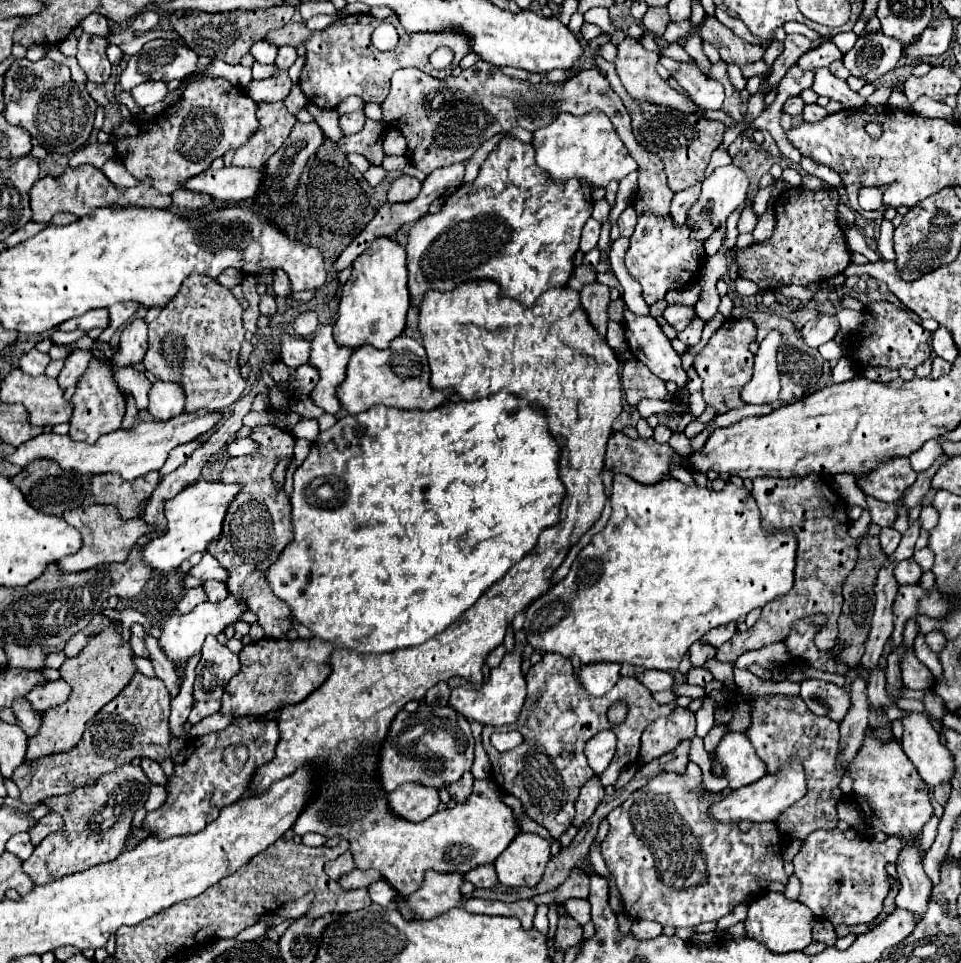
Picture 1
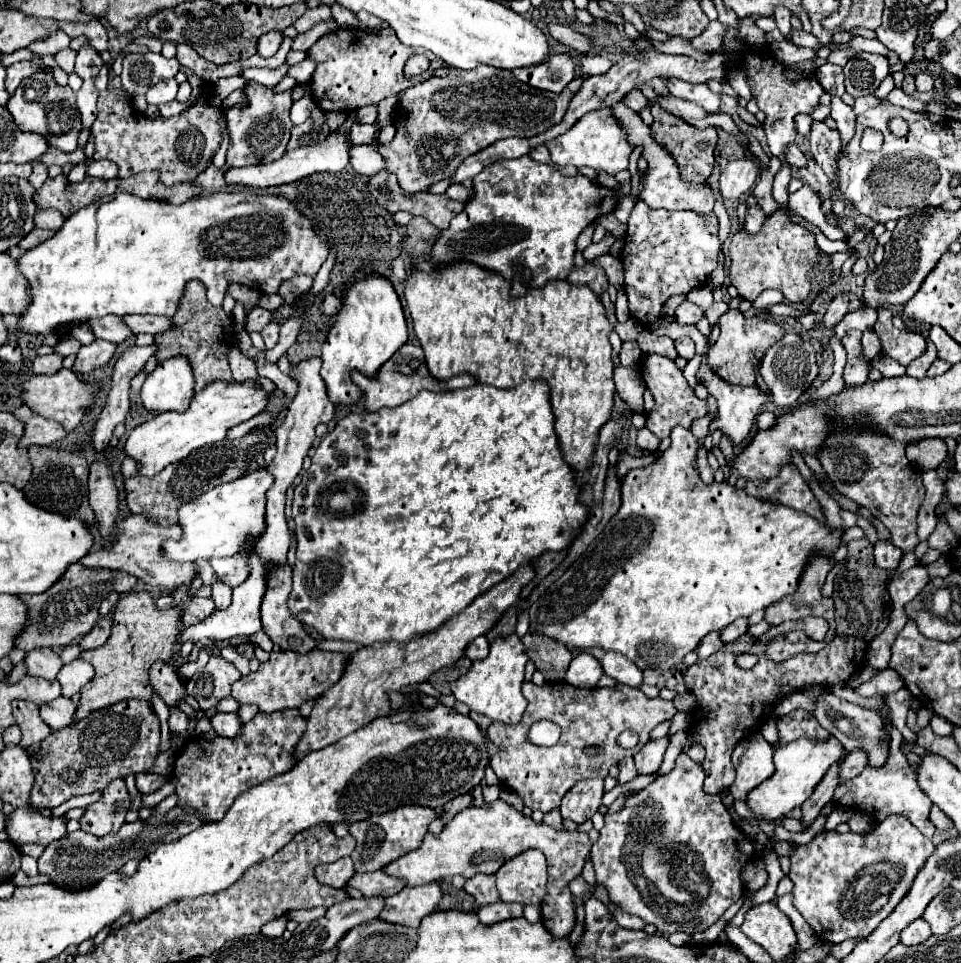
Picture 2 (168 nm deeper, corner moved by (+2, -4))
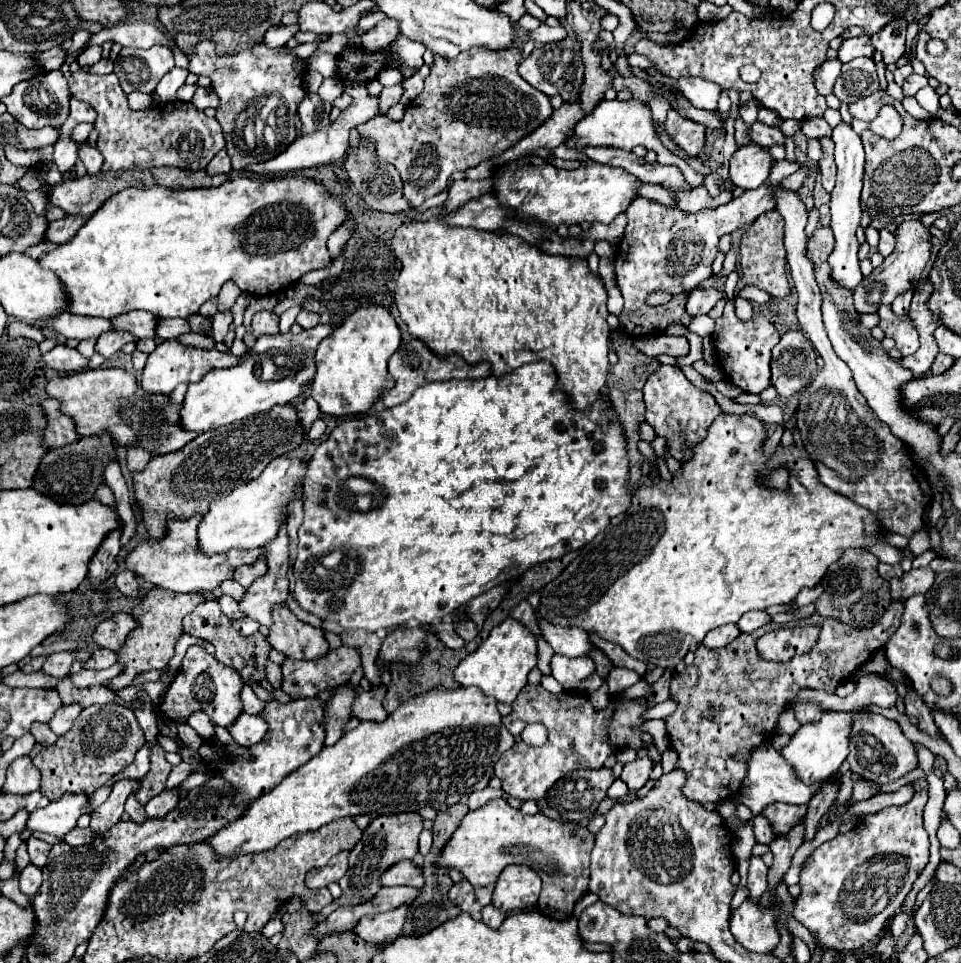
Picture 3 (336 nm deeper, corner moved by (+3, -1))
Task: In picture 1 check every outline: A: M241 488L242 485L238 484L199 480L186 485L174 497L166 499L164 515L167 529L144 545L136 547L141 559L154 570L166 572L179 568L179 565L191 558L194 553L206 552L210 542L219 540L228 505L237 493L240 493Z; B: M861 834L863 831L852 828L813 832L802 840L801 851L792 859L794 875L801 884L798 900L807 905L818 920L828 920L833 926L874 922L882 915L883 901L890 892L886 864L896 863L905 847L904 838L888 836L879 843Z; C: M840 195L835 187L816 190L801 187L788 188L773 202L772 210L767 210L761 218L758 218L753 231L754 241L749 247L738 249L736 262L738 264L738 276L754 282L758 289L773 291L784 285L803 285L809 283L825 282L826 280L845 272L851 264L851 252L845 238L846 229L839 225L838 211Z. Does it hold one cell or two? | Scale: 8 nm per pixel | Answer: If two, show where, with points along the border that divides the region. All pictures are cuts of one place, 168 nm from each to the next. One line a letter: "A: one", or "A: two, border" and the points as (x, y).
A: one
B: one
C: two, border (772, 210), (775, 221), (772, 235), (766, 241), (755, 242)

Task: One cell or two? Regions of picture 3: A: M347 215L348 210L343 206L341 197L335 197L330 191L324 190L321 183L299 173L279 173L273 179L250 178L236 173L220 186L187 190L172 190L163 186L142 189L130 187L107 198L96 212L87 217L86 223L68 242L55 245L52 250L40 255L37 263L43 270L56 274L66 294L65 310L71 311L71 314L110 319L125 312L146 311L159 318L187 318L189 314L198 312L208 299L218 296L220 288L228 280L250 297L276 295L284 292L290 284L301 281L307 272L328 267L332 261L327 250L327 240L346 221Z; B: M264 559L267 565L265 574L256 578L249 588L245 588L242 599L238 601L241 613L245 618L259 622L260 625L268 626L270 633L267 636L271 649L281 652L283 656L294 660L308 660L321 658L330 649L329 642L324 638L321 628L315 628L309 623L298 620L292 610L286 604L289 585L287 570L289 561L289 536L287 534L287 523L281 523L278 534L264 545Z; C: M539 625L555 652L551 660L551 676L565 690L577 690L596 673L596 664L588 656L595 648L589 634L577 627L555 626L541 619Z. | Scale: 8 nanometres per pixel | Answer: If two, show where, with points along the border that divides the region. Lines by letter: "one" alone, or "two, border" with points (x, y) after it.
A: one
B: two, border (285, 603), (277, 602), (270, 609), (272, 620), (269, 626)
C: two, border (555, 654), (568, 657), (587, 656)

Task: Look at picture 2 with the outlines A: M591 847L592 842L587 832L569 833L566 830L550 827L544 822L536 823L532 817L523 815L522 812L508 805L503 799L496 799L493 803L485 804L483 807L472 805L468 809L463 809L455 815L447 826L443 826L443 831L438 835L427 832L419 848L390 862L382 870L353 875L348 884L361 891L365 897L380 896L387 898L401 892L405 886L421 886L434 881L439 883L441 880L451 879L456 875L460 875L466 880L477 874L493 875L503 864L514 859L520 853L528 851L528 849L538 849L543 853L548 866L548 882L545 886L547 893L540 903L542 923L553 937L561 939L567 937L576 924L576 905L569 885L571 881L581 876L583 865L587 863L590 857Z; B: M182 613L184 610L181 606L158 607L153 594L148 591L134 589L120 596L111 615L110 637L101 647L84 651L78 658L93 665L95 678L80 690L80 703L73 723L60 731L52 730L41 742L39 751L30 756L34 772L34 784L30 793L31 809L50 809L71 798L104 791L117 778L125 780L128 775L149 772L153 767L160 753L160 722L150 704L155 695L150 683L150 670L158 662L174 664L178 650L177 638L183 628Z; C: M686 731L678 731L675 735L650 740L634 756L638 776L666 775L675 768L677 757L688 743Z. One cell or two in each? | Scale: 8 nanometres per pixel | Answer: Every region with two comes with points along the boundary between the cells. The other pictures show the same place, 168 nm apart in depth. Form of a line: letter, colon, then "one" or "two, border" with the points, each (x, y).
A: two, border (381, 870), (393, 876), (399, 876), (406, 885)
B: two, border (149, 702), (138, 698), (120, 700), (107, 706), (96, 708), (86, 716), (74, 720)
C: two, border (670, 736), (668, 745), (662, 755), (663, 758), (660, 766), (653, 774)

